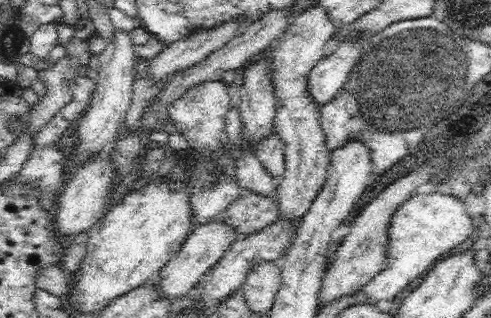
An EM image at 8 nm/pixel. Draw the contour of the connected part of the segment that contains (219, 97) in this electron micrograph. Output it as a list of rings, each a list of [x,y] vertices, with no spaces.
[[[208,81],[188,88],[182,98],[166,106],[170,122],[185,138],[188,150],[196,150],[199,156],[208,161],[215,161],[228,148],[225,116],[230,110],[230,97],[223,81]]]

